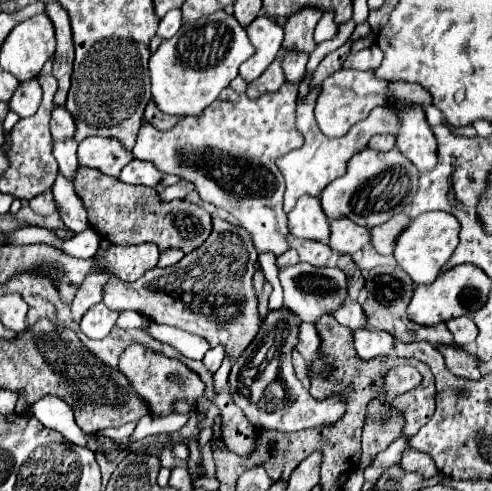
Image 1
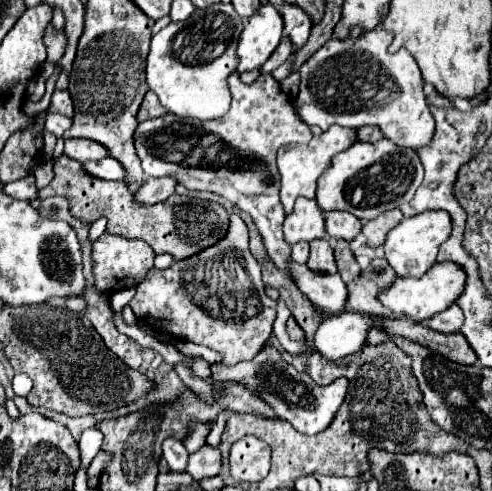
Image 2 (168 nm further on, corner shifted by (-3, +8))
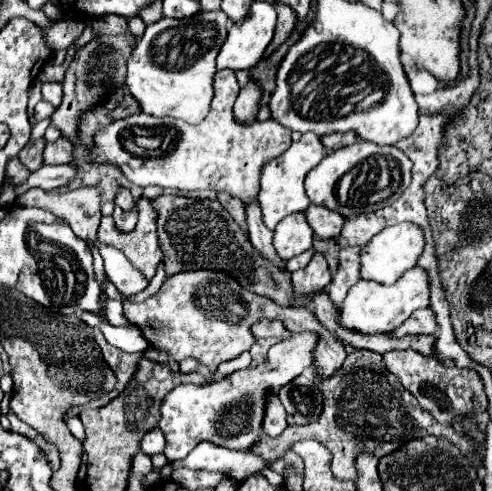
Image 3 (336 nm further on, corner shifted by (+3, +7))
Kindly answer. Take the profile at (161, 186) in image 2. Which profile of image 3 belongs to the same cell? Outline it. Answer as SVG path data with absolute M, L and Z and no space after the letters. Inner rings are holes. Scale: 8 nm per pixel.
M114 207L112 217L114 217L114 223L116 223L116 229L122 231L122 233L132 231L136 227L136 215L138 215L136 209L134 211L122 211L120 207Z

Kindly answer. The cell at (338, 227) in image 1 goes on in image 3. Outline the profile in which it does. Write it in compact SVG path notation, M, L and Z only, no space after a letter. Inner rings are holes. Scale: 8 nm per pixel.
M310 205L306 211L306 221L312 227L314 235L320 239L330 239L330 237L338 237L344 217L340 213L334 213L330 209L324 209L322 205Z

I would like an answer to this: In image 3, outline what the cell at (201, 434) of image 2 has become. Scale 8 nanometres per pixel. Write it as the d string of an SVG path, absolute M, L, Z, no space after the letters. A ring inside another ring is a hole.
M304 332L290 336L286 341L270 347L266 363L260 363L254 369L236 371L220 381L206 385L178 385L174 387L160 405L158 427L164 431L166 459L180 461L184 459L198 443L210 441L226 449L252 449L262 435L262 419L266 409L268 393L280 391L286 383L298 377L306 367L312 365L312 349L315 348L318 335Z

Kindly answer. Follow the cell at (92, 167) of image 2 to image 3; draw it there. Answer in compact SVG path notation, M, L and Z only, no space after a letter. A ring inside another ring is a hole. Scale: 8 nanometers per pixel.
M42 165L38 171L34 171L28 177L28 181L14 185L14 193L16 197L20 197L20 193L26 193L32 187L52 191L60 185L66 185L74 175L76 175L76 169L72 165Z

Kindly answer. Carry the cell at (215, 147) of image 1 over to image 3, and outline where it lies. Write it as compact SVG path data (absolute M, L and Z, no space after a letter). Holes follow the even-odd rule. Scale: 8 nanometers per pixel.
M222 69L214 77L214 97L208 115L198 125L176 121L172 117L150 117L146 113L118 119L94 133L90 163L114 165L138 187L158 185L176 191L212 189L228 191L244 203L256 199L260 191L262 167L280 157L292 145L292 131L274 119L252 125L238 125L232 105L238 95L238 83L232 69Z

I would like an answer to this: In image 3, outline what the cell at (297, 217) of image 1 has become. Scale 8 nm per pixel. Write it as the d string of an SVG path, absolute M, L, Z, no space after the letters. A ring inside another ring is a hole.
M294 213L284 217L276 231L274 231L274 239L272 245L278 253L278 257L282 261L288 261L300 253L304 253L306 249L312 249L312 229L306 223L304 213Z

